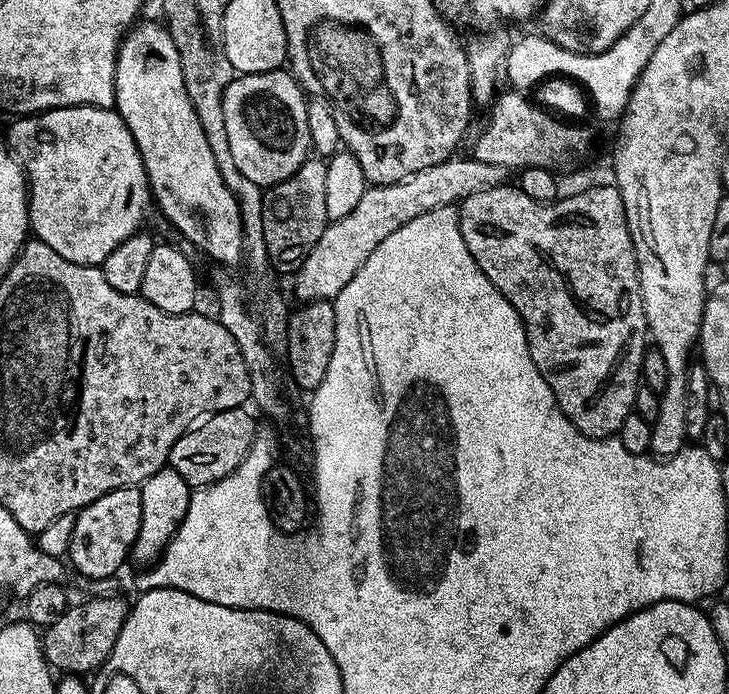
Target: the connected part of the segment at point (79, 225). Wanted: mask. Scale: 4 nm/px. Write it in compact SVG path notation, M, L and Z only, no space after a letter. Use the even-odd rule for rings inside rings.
M87 106L82 108L55 108L49 112L21 116L13 119L13 121L13 124L8 128L6 143L9 149L14 150L16 159L19 160L21 168L24 169L28 186L28 223L31 235L37 240L46 242L46 246L50 246L50 250L54 250L54 254L62 254L62 258L66 258L70 262L91 264L93 266L103 265L106 257L118 246L122 246L122 242L126 242L126 238L130 238L134 233L141 231L145 227L144 219L148 216L148 207L151 209L154 204L152 191L148 185L148 175L142 166L142 158L138 154L138 146L130 134L126 122L119 112L112 108L89 108Z

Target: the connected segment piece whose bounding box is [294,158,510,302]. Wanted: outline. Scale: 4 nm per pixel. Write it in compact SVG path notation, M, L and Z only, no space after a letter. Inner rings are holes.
M475 158L468 160L443 160L438 166L420 170L398 183L369 186L362 194L358 206L346 214L346 218L338 218L329 223L328 229L318 238L314 250L310 250L302 266L294 273L296 280L297 301L310 300L335 301L336 295L358 274L358 270L378 250L380 244L386 242L398 230L398 226L406 226L406 222L414 222L418 214L426 214L430 210L438 210L442 206L456 206L470 194L478 194L478 190L490 190L505 183L510 176L509 169L502 166L490 166Z

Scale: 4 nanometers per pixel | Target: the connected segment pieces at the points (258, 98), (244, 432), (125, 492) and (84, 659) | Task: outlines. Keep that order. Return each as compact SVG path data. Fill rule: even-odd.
M284 70L240 74L232 79L230 86L226 86L224 97L222 98L222 114L226 117L226 139L230 142L230 155L234 157L234 166L238 166L238 170L242 170L242 174L246 174L246 178L250 178L250 182L254 182L261 190L267 189L269 186L277 184L278 182L282 182L286 178L290 178L290 174L294 174L294 170L298 170L298 166L302 166L302 162L309 159L310 130L306 126L307 109L308 100L306 99L304 89L301 88L299 83Z
M241 406L211 413L207 418L188 429L174 442L168 455L167 467L174 469L195 490L226 478L246 458L251 442L256 436L258 424L252 421L247 407Z
M139 487L119 488L110 494L102 494L94 502L90 502L76 513L74 522L74 534L70 534L70 546L68 547L67 559L84 576L92 580L104 580L112 576L132 555L132 547L138 538L138 530L142 526L142 498Z
M104 596L101 600L88 600L85 604L73 603L64 611L62 618L58 618L58 622L43 629L44 656L49 665L60 674L95 673L114 650L129 607L129 601L120 596Z

